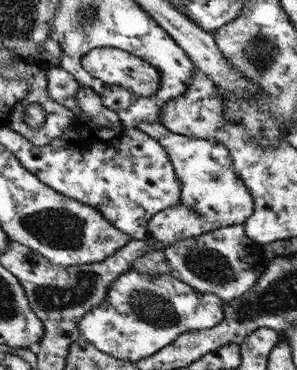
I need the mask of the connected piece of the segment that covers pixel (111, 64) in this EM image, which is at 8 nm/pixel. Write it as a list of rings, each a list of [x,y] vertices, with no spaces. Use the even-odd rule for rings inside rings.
[[[96,48],[85,56],[83,64],[101,81],[129,89],[135,96],[151,98],[163,84],[154,65],[121,48]]]

